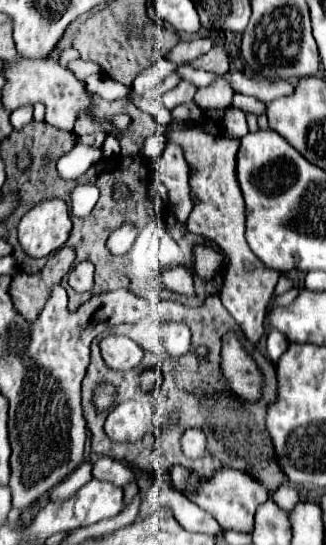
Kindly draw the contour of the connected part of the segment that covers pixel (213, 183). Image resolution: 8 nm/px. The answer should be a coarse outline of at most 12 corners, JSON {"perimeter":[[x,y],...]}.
{"perimeter":[[171,126],[201,200],[188,231],[227,256],[221,302],[265,334],[279,274],[245,240],[239,140]]}

